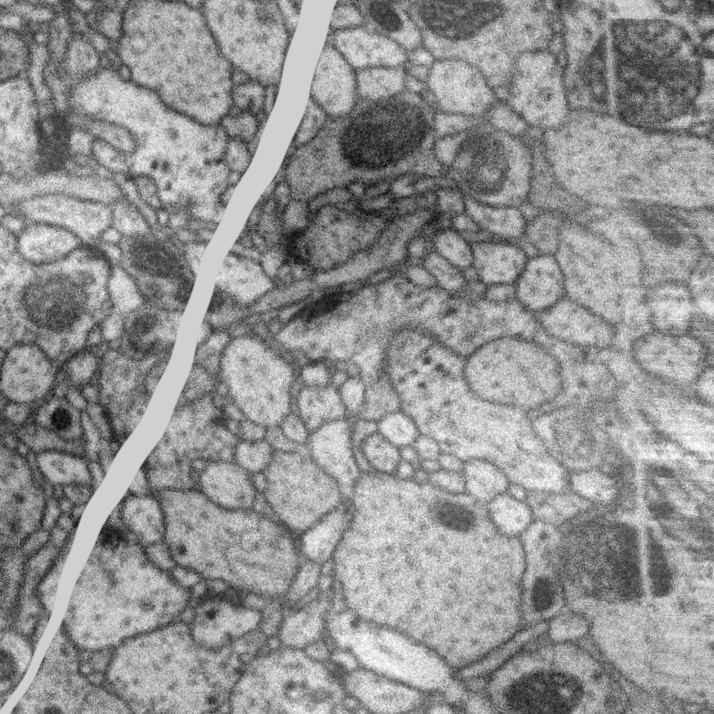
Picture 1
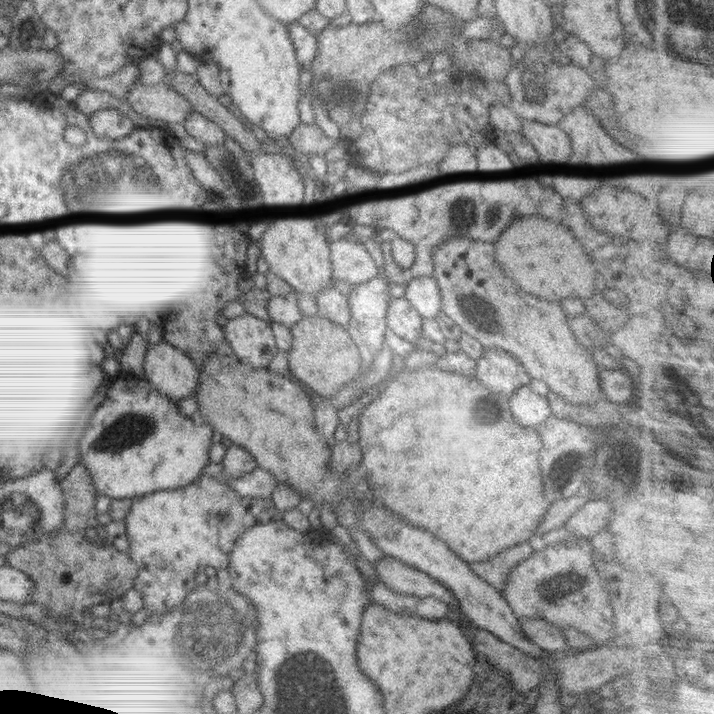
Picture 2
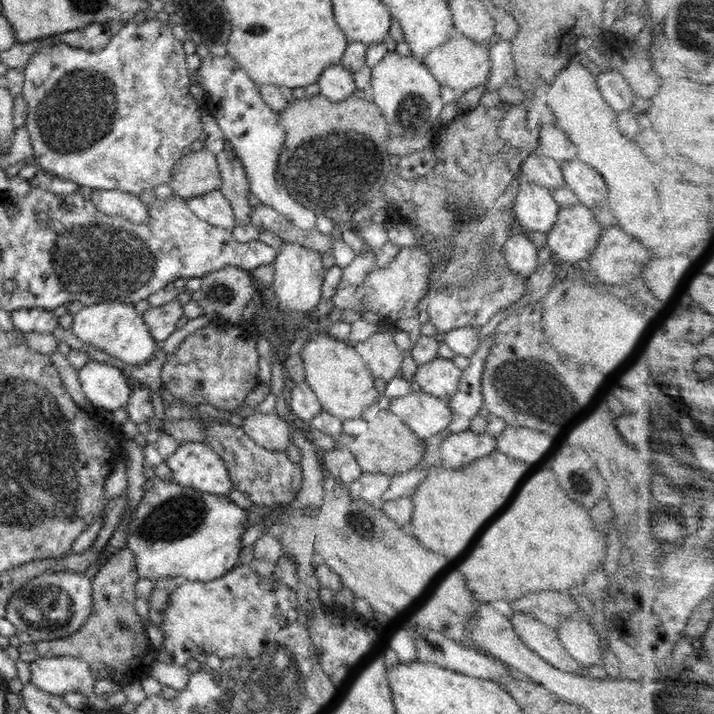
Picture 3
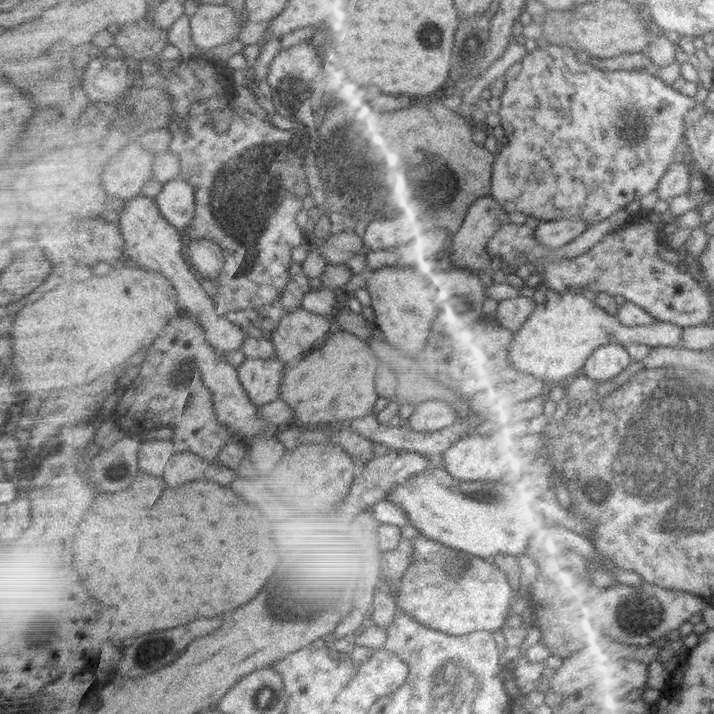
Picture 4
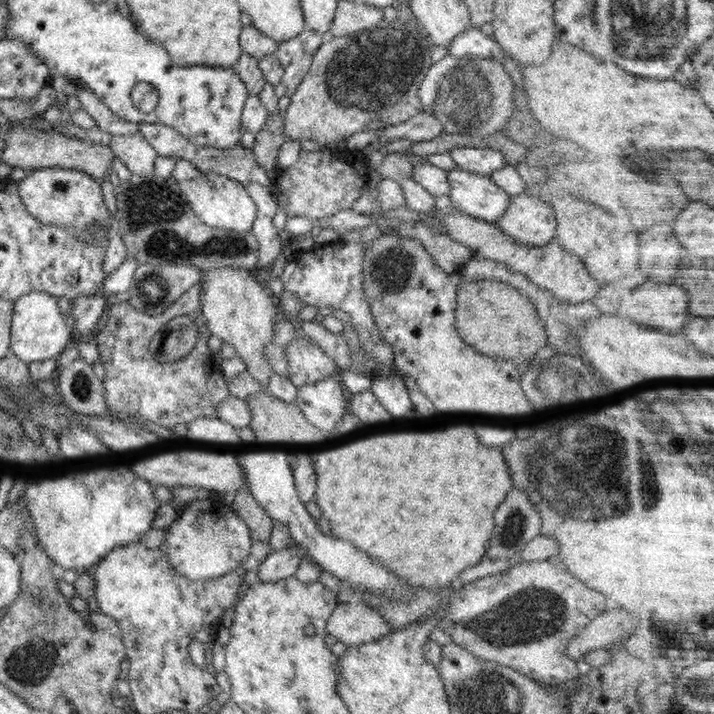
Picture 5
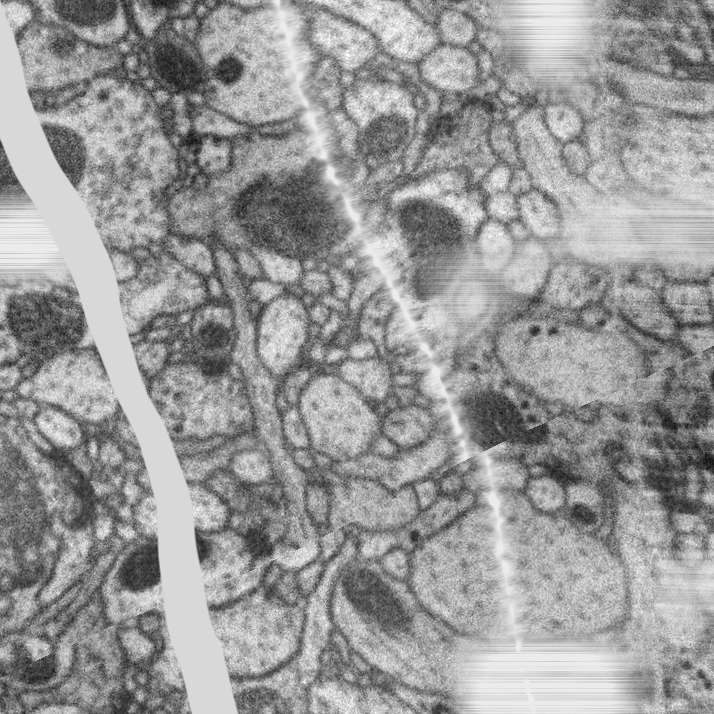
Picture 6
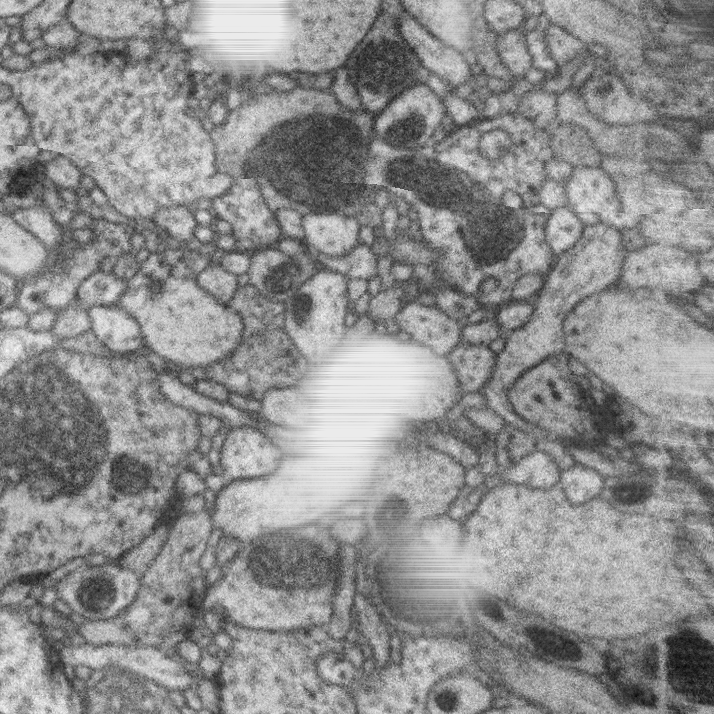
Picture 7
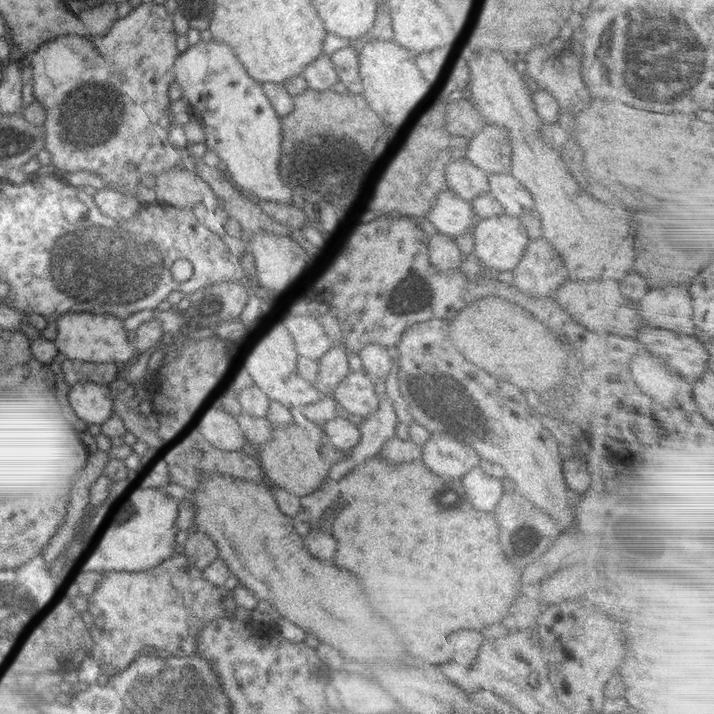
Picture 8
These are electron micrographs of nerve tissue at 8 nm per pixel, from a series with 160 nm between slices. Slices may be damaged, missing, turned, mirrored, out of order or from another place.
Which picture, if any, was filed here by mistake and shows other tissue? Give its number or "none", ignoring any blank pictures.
none

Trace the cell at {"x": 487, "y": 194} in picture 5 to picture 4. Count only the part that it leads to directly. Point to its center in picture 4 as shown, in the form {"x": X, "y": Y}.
{"x": 153, "y": 243}

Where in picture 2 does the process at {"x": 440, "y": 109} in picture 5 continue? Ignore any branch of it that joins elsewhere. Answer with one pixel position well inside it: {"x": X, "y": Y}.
{"x": 541, "y": 91}

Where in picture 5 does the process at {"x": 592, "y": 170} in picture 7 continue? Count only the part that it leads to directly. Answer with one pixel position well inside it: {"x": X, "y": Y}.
{"x": 483, "y": 161}

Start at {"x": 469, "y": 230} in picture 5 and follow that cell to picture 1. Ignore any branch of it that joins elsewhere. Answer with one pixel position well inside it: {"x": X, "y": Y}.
{"x": 567, "y": 320}

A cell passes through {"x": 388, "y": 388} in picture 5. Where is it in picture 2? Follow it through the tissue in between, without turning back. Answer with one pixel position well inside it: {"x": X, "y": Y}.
{"x": 423, "y": 294}

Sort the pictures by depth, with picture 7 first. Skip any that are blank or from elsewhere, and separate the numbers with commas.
7, 4, 6, 3, 8, 2, 1, 5

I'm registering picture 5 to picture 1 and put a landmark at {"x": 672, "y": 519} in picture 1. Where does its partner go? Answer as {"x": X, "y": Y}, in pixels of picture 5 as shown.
{"x": 661, "y": 433}

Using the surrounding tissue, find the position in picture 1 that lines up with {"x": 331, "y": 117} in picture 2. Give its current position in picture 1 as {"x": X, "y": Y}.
{"x": 292, "y": 225}

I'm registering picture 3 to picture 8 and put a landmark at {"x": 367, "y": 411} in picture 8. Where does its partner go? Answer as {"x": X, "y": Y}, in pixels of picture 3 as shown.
{"x": 440, "y": 398}

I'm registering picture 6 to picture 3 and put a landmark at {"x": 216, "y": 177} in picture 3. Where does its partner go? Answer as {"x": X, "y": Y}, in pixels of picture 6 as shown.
{"x": 189, "y": 217}

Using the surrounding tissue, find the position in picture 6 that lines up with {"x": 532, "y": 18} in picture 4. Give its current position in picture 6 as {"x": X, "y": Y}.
{"x": 138, "y": 57}

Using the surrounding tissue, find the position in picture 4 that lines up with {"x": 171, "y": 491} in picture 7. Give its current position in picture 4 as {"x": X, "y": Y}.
{"x": 547, "y": 514}

